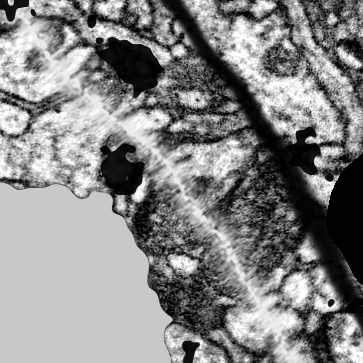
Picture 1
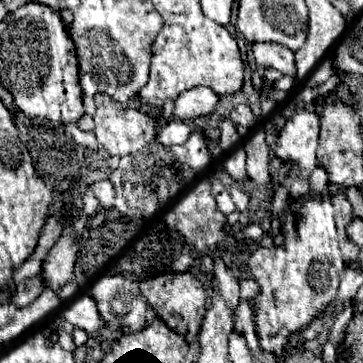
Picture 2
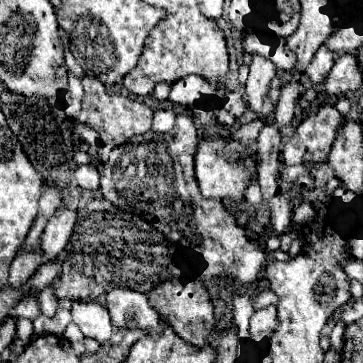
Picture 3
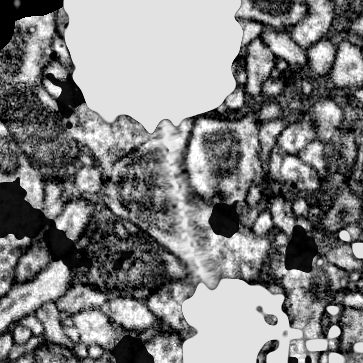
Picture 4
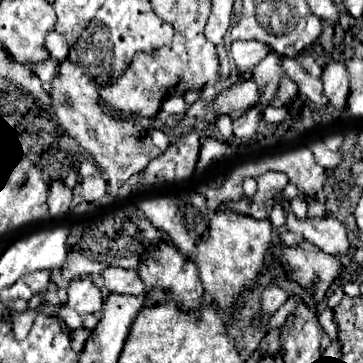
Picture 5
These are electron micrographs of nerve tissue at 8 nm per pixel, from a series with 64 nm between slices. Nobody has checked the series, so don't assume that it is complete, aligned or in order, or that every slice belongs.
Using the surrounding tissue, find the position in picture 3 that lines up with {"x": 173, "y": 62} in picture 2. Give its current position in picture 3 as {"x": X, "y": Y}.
{"x": 164, "y": 53}

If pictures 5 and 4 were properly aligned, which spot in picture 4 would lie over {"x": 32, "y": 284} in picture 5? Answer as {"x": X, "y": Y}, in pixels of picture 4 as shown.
{"x": 40, "y": 317}

